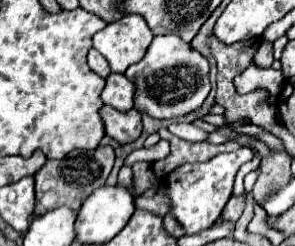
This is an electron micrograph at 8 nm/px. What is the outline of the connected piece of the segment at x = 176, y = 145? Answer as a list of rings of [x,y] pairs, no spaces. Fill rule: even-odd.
[[[168,136],[166,138],[170,142],[170,154],[164,158],[164,160],[158,160],[156,164],[156,176],[162,178],[166,176],[166,172],[174,166],[180,166],[180,164],[186,164],[186,162],[206,162],[210,160],[212,156],[220,154],[220,152],[232,152],[236,148],[241,148],[243,145],[236,141],[229,141],[224,144],[204,144],[204,142],[186,142],[186,140],[180,140],[176,136]]]

